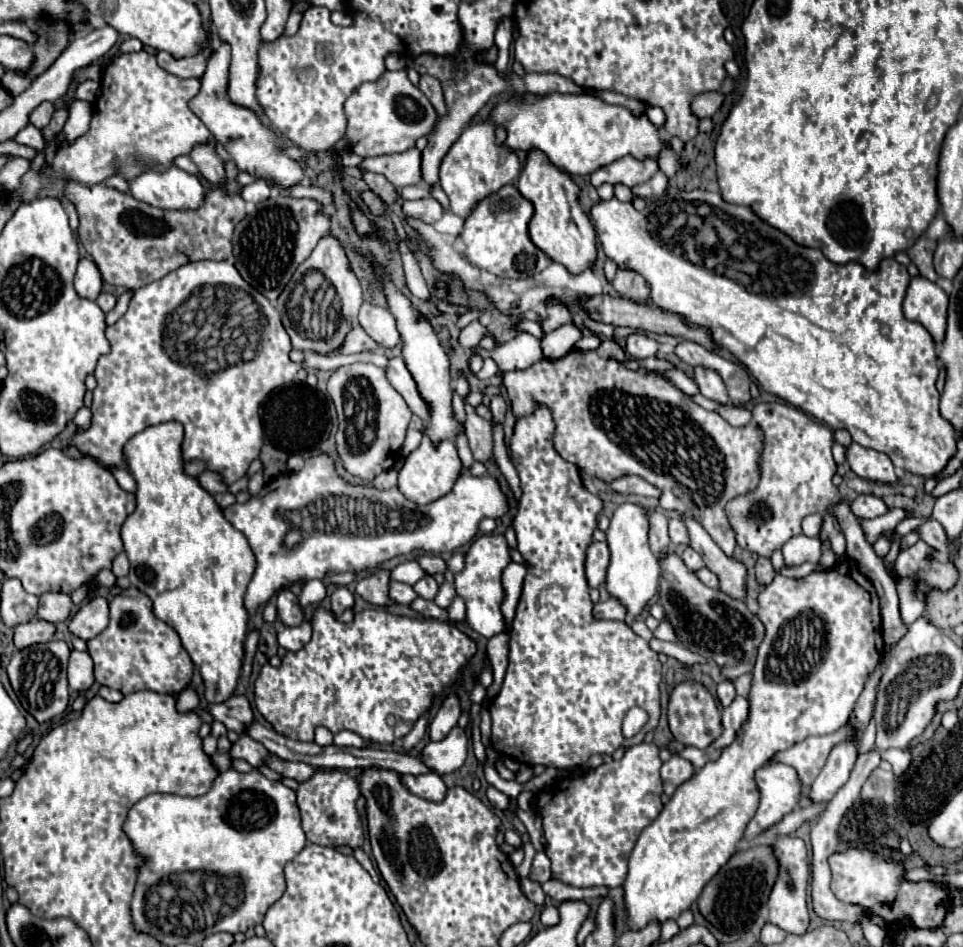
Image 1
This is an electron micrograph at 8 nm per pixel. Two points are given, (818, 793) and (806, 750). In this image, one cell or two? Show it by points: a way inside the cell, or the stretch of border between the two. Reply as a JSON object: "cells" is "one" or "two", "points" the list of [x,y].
{"cells":"two","points":[[807,790],[811,788],[813,781],[815,781],[821,769],[825,766],[831,751],[837,745],[859,740]]}

